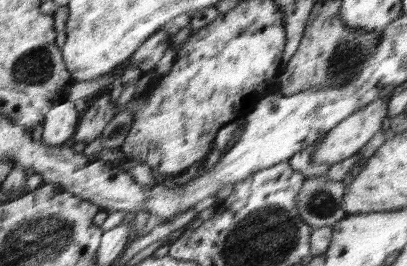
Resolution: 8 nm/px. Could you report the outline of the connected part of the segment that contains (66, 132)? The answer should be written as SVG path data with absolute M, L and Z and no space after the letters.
M75 102L57 104L44 122L41 140L47 146L72 143L81 121L81 111L77 110Z

